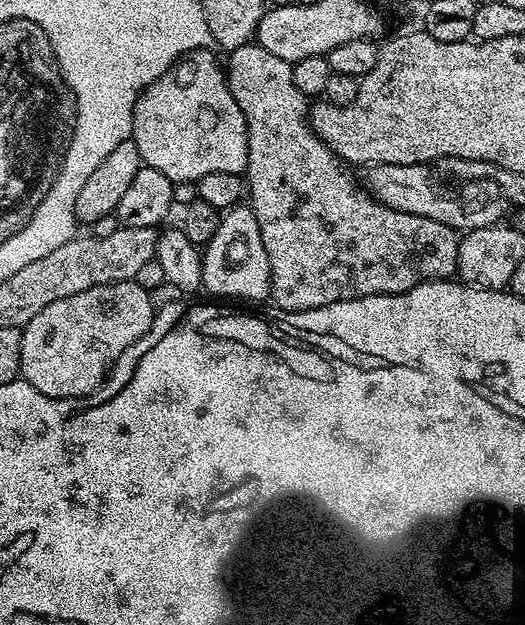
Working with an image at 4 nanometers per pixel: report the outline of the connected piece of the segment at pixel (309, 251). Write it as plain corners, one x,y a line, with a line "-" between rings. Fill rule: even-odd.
247,43
229,50
224,61
226,82
232,91
232,99
240,107
246,120
246,134
248,135
248,159
244,170
244,181
248,186
248,201
252,220
260,227
260,239
264,239
264,251
268,251
268,267
270,268
269,300
275,301
277,308
284,313
299,313
315,309
321,305
331,305
337,301
351,301
357,297
375,297
389,293
407,293
412,287
422,285
426,281
449,281
458,272
458,242
459,230
448,227
444,223
436,223
436,219
428,219
420,215
412,215
404,211
389,209
386,205
374,200
361,184
354,182
351,170
330,150
318,136
310,129
308,120
308,98
296,87
292,80
294,70
291,62
280,59
280,55
272,55
272,51
264,51
264,47
257,43

